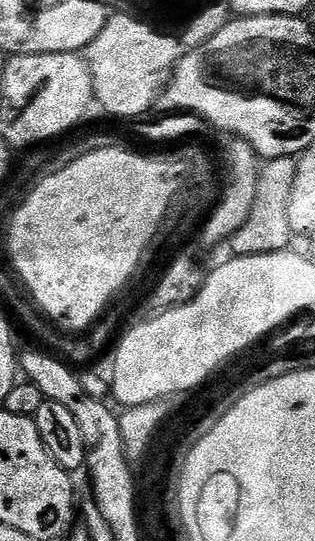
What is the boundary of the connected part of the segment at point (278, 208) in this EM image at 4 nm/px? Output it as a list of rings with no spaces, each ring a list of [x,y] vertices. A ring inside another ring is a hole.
[[[283,156],[273,160],[264,160],[258,174],[258,194],[254,194],[254,206],[250,210],[250,218],[242,222],[242,226],[232,235],[231,255],[261,256],[271,252],[282,252],[294,240],[290,230],[290,194],[294,190],[294,174],[296,173],[297,157]]]

